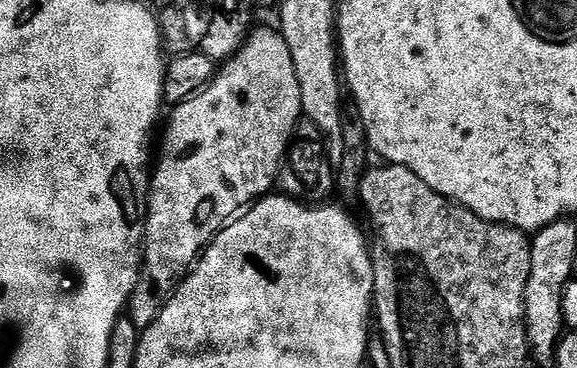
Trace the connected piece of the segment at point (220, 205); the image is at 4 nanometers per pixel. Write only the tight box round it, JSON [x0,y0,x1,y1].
[125,28,303,331]

